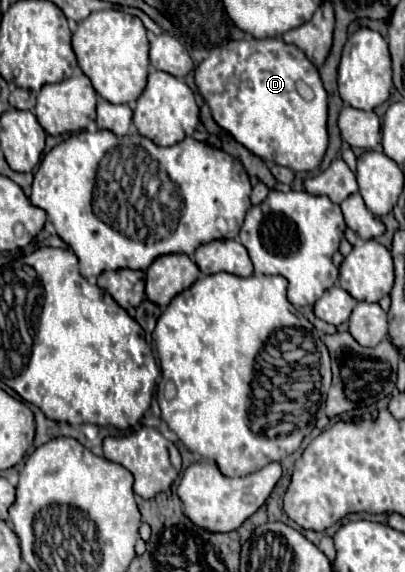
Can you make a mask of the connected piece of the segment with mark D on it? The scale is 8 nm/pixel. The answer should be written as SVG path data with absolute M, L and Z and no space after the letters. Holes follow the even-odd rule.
M282 39L230 41L224 47L212 49L210 57L196 67L194 81L200 95L206 99L214 121L222 129L226 129L240 145L244 145L252 155L288 167L292 171L314 171L320 165L328 147L328 133L326 133L328 99L318 69L296 45L286 45ZM296 81L304 81L306 85L312 87L314 91L312 101L304 101L298 95Z

